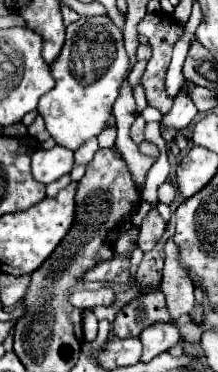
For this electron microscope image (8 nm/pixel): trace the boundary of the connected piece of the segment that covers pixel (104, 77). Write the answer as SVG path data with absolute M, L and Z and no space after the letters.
M81 16L77 22L67 26L65 46L51 62L51 76L55 78L55 88L43 98L39 98L39 114L45 118L49 134L57 144L77 150L89 138L97 136L113 110L113 102L119 96L119 88L131 70L131 60L123 46L123 34L105 16Z

